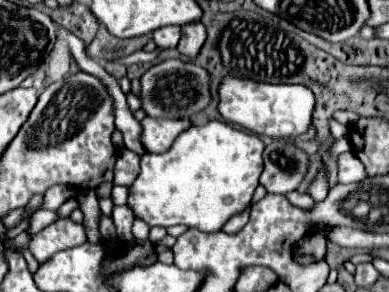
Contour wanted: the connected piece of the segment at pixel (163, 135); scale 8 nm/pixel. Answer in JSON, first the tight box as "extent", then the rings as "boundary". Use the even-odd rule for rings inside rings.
{"extent":[142,118,190,152],"boundary":[[[144,118],[142,126],[142,144],[146,152],[166,152],[176,136],[190,126],[190,120],[160,120]]]}

